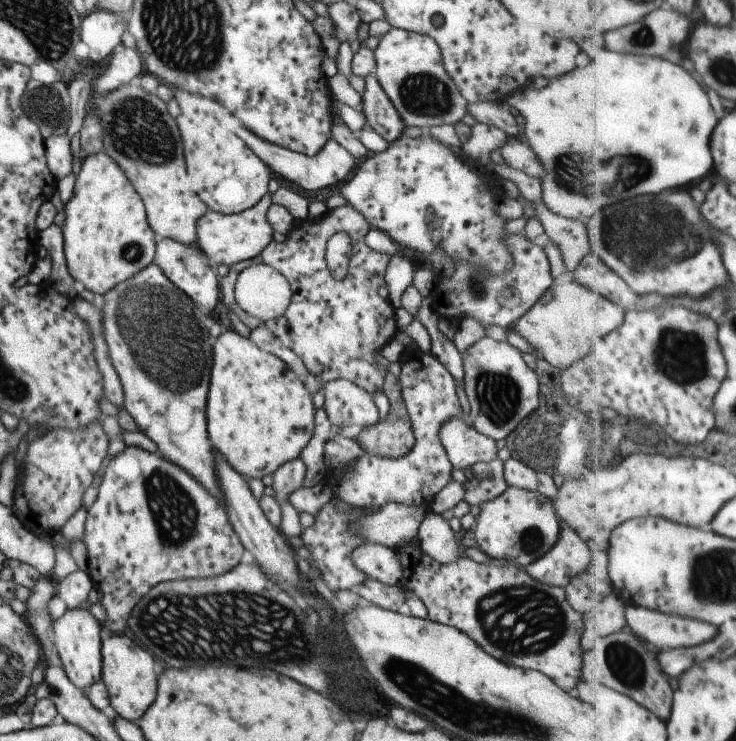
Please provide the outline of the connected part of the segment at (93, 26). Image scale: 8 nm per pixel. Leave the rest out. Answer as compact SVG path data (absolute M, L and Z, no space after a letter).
M95 10L80 20L80 40L88 48L88 60L99 62L121 46L127 23L114 12Z

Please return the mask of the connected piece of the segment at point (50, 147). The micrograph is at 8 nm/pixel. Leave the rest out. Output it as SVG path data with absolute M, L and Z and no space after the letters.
M58 134L44 139L43 146L48 171L51 172L55 182L57 182L58 179L71 172L74 148L71 147L70 141L65 135L58 136Z

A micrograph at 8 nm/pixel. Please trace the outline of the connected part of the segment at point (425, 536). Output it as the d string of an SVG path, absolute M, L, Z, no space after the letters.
M428 510L419 525L416 538L420 549L434 561L447 564L461 555L471 557L474 562L488 564L493 562L483 551L477 547L469 548L459 546L454 541L454 532L449 523L439 513Z

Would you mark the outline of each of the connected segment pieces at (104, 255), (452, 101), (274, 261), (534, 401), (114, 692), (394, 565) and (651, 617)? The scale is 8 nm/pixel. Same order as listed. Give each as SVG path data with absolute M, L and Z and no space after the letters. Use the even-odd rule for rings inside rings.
M103 151L81 157L60 229L67 272L93 294L102 295L154 260L154 232L148 226L143 203L123 169Z
M391 28L379 38L372 53L377 82L406 127L418 126L426 131L431 126L454 125L465 116L468 102L443 68L438 44L432 38L421 33Z
M340 207L328 212L315 221L301 221L297 228L292 228L284 242L276 242L273 239L270 243L254 258L236 262L228 266L228 272L223 277L218 277L218 289L221 290L220 300L226 308L232 310L235 316L247 326L253 328L259 321L250 314L243 312L236 303L233 287L237 275L247 267L264 264L274 267L274 269L286 278L290 286L291 302L287 305L287 316L279 318L277 322L263 322L265 328L271 330L273 336L290 348L305 365L308 372L315 378L319 378L323 383L341 377L359 385L359 388L366 390L370 395L373 390L381 390L383 377L379 376L378 371L373 366L375 361L373 356L378 352L378 348L387 340L393 339L394 332L397 330L396 320L394 319L393 306L377 295L377 288L383 284L383 271L391 256L392 248L389 246L383 253L375 252L368 245L368 233L371 229L370 224L351 207ZM335 232L346 232L351 239L350 263L346 270L346 275L342 279L334 279L326 267L324 261L324 250L327 240Z
M486 335L460 354L464 392L469 401L468 418L477 432L494 441L505 438L539 404L535 373L525 365L522 355L507 341L493 341Z
M104 633L100 646L100 681L108 692L109 712L135 723L156 697L155 668L151 656L123 634Z
M363 541L350 552L348 557L354 567L367 575L369 579L399 586L402 566L395 550L377 543Z
M626 606L626 616L628 629L647 642L651 638L651 644L655 644L659 650L699 646L717 636L717 628L709 622L671 616L649 608Z

